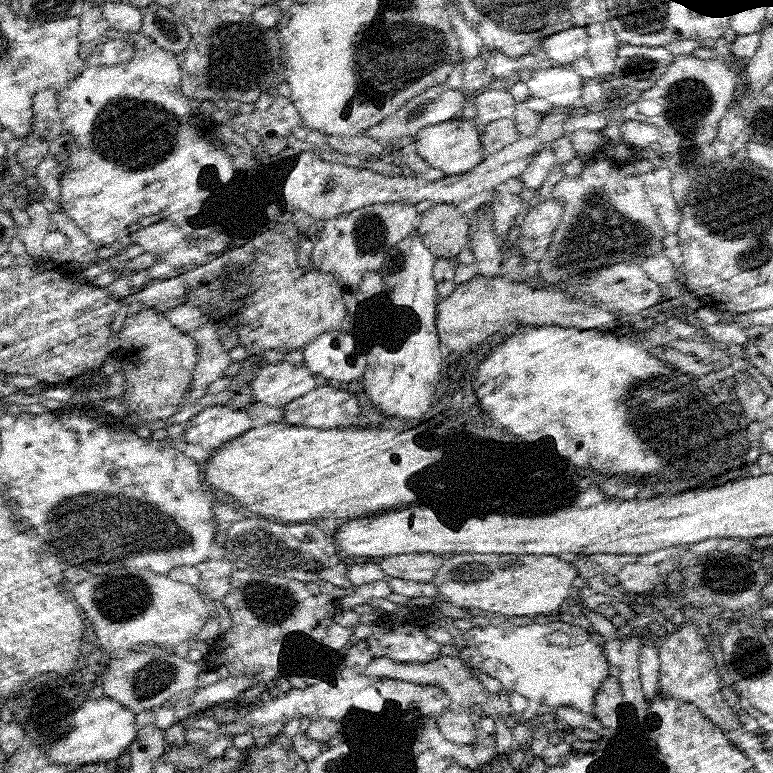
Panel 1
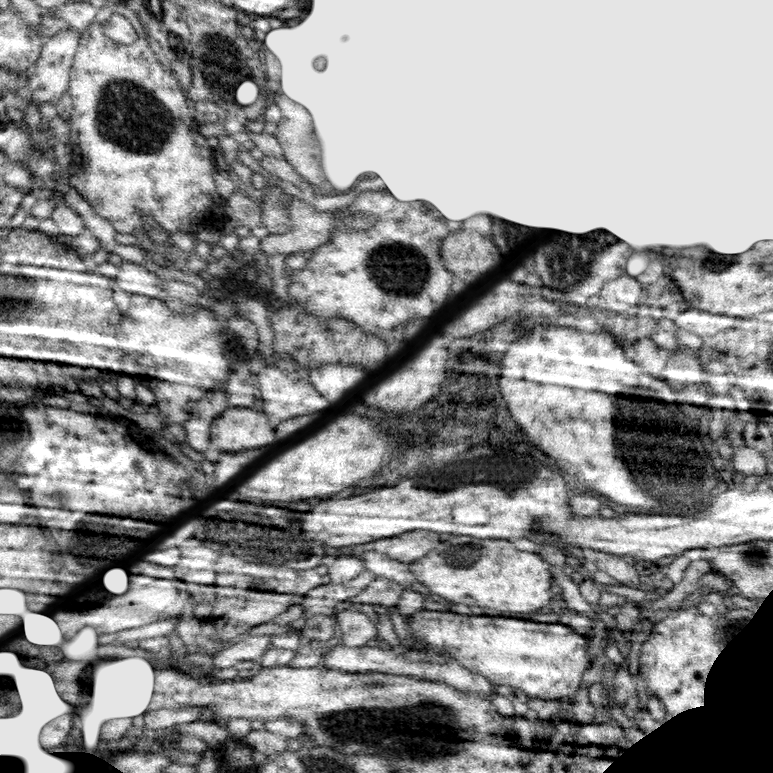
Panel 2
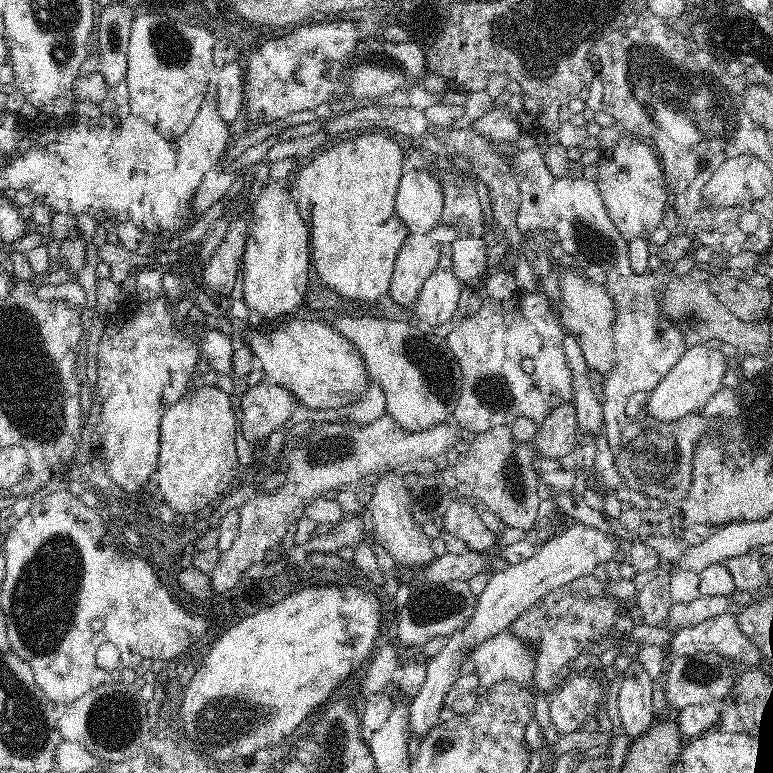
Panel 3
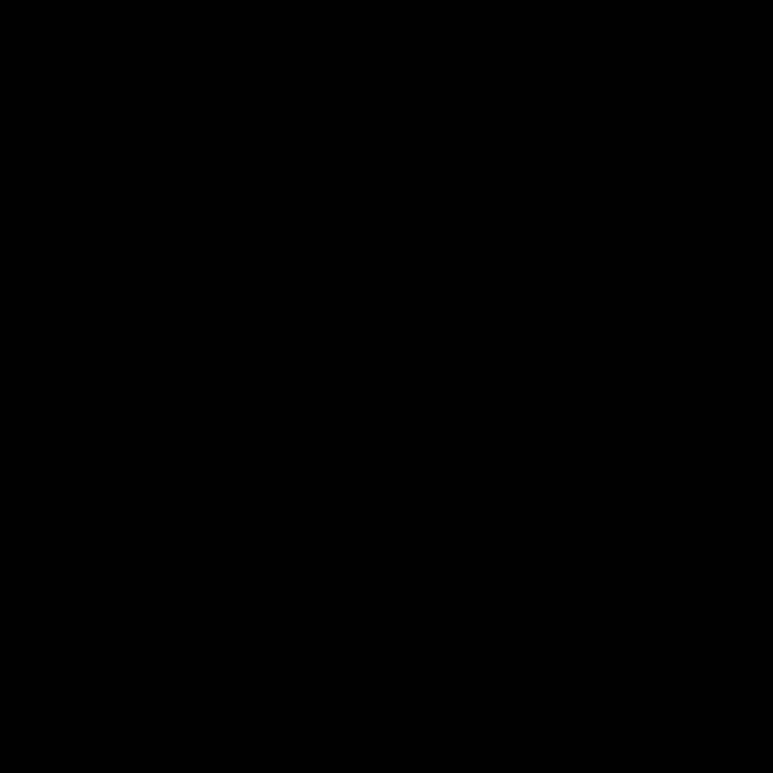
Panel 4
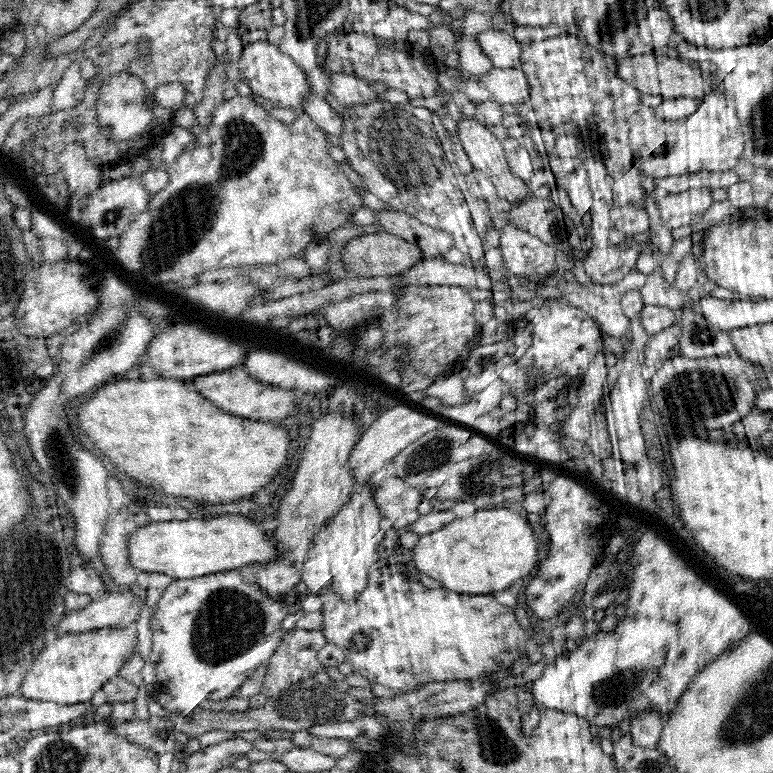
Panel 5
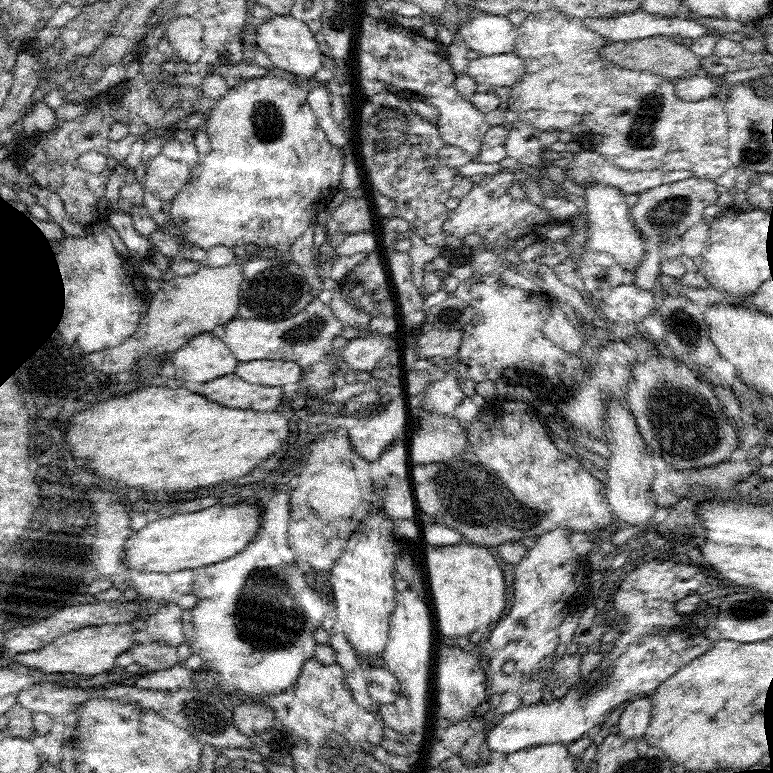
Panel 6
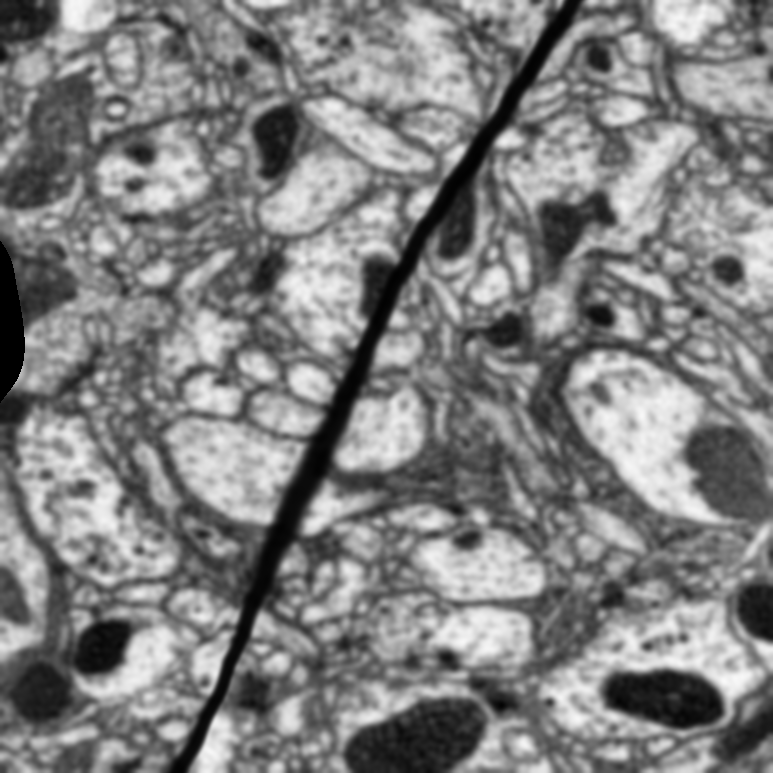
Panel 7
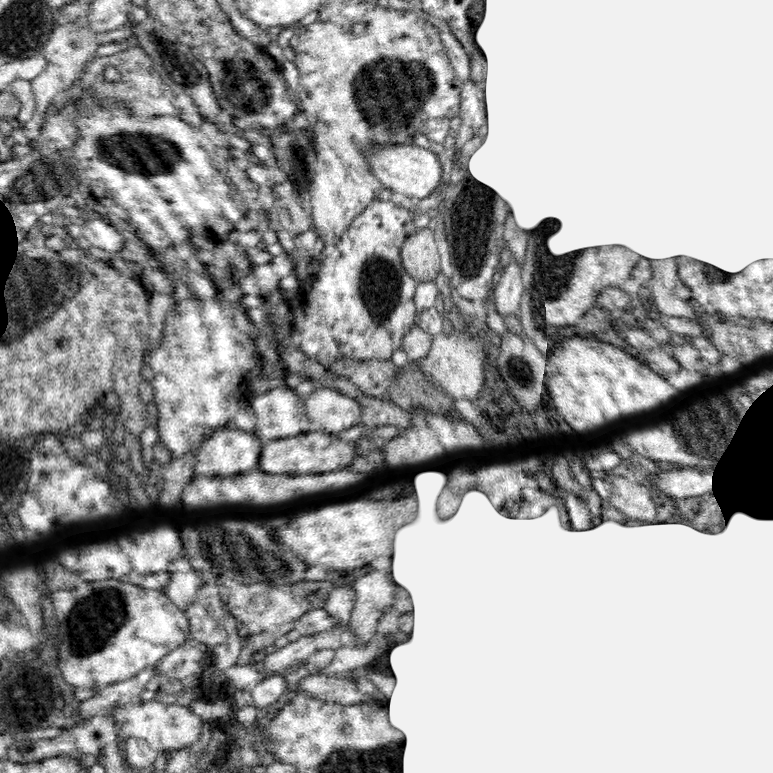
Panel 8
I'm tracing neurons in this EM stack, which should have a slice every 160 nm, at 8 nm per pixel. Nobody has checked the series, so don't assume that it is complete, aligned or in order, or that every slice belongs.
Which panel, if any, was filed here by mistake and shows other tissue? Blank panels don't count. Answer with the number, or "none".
none

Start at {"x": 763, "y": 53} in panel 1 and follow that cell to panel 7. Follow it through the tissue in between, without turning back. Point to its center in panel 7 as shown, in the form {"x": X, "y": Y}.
{"x": 585, "y": 216}

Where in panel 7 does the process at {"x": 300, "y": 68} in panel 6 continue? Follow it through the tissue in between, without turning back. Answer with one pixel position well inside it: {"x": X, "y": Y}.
{"x": 348, "y": 125}

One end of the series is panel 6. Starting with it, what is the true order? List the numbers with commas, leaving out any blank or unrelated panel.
6, 5, 3, 7, 8, 2, 1

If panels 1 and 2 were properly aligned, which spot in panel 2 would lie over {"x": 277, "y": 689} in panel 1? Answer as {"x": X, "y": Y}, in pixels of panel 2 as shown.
{"x": 250, "y": 674}

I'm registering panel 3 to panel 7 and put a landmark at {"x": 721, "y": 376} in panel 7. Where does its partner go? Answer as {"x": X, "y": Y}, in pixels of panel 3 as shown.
{"x": 347, "y": 717}

